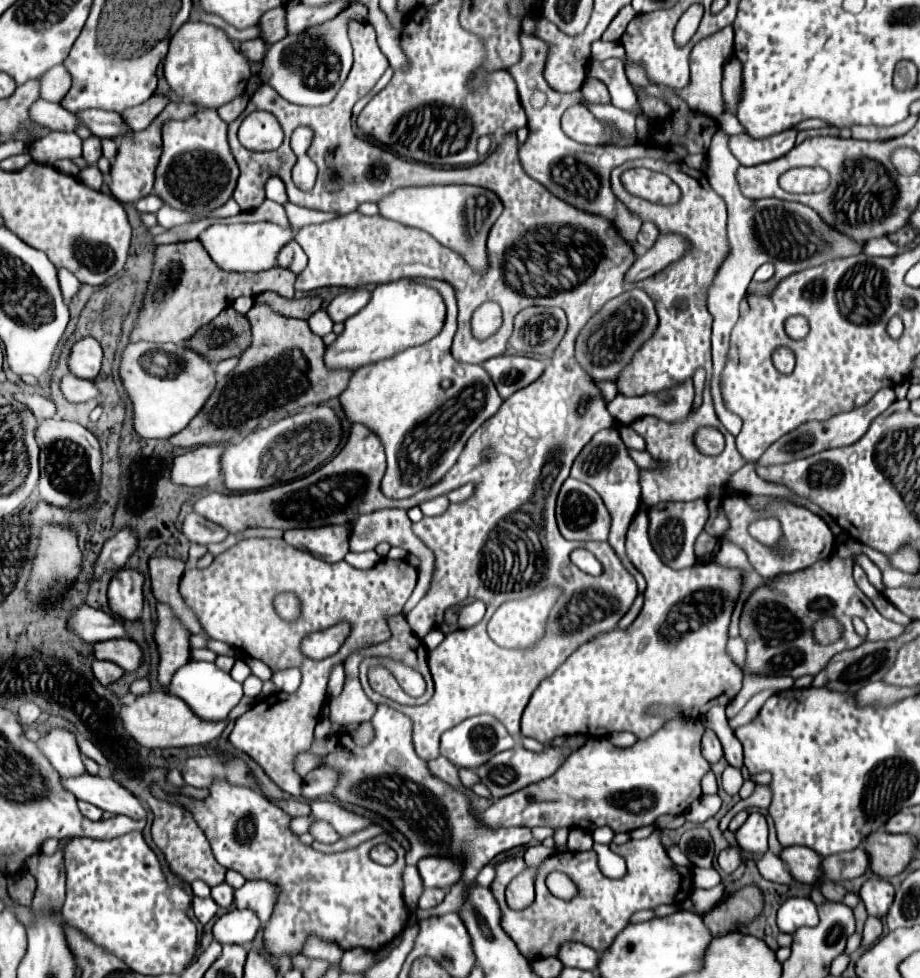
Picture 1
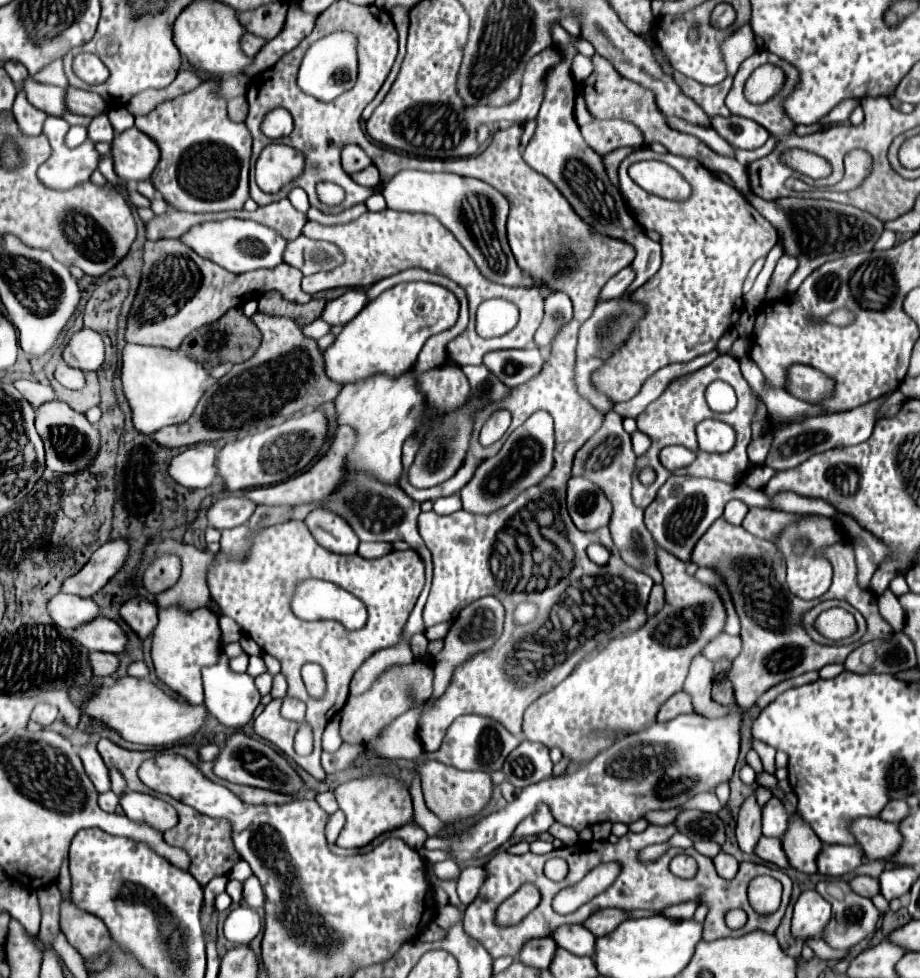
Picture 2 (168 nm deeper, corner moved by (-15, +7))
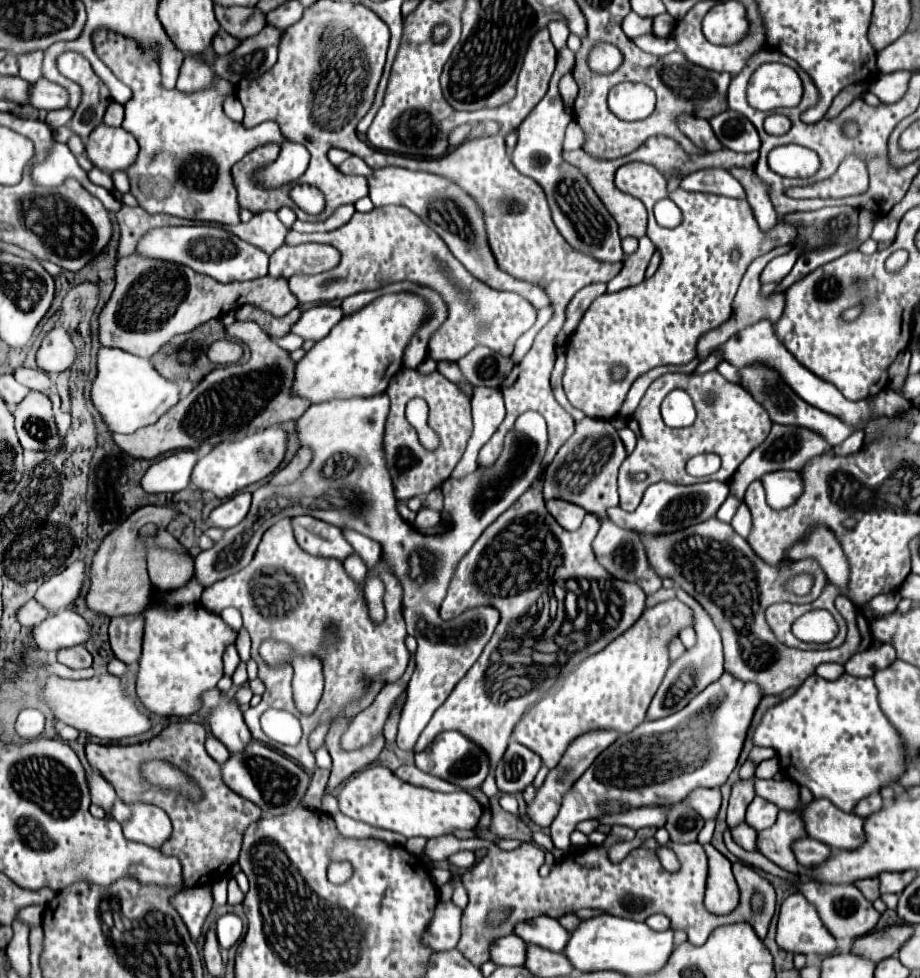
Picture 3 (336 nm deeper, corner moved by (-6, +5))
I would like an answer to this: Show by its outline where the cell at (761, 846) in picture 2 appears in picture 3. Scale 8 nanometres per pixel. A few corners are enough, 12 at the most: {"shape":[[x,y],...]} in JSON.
{"shape":[[747,823],[731,829],[735,843],[757,851],[757,831]]}

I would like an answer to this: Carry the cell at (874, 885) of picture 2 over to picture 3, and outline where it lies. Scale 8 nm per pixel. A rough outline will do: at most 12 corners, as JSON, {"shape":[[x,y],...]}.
{"shape":[[859,879],[855,887],[867,901],[879,899],[879,879]]}

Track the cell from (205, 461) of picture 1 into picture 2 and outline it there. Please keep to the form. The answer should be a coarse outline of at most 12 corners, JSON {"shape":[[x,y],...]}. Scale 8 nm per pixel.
{"shape":[[198,443],[170,461],[182,487],[216,477],[216,445]]}

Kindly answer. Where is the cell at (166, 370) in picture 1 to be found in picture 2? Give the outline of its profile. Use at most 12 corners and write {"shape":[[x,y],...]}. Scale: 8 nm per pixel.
{"shape":[[124,345],[134,429],[184,423],[214,383],[184,353]]}

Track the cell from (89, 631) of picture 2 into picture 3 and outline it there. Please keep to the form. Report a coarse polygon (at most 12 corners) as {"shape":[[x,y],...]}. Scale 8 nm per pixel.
{"shape":[[63,611],[33,629],[43,651],[87,645],[91,625]]}

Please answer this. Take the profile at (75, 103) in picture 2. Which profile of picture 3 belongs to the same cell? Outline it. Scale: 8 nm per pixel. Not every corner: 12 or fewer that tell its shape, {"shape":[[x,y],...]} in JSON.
{"shape":[[41,79],[29,105],[55,111],[69,103],[63,87]]}

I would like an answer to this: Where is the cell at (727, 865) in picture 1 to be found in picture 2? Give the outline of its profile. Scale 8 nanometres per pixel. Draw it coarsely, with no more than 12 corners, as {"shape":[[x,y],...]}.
{"shape":[[756,797],[744,799],[736,839],[752,853],[762,835],[762,809]]}

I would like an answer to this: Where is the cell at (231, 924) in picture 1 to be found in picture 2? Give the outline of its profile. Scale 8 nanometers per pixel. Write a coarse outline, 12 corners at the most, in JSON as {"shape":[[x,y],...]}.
{"shape":[[238,907],[224,923],[224,935],[248,945],[258,935],[258,913]]}

